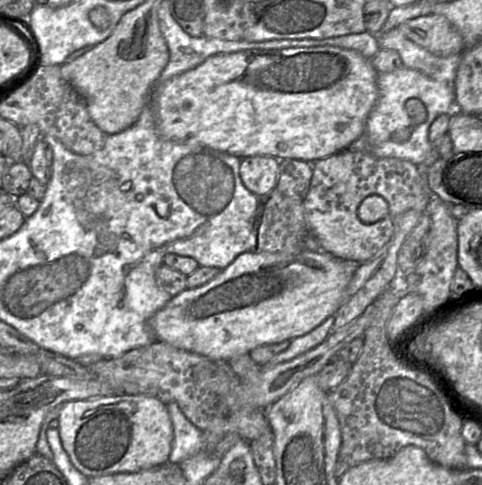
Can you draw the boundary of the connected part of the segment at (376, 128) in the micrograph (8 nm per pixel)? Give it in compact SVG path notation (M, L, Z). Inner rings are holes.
M401 66L377 77L378 100L366 121L363 134L347 149L373 153L377 157L399 158L419 165L430 151L429 127L441 114L455 110L454 83L434 80L427 75Z

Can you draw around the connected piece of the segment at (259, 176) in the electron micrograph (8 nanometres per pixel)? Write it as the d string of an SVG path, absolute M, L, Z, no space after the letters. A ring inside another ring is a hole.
M253 156L241 160L240 177L245 187L258 197L276 188L280 161L270 156Z

